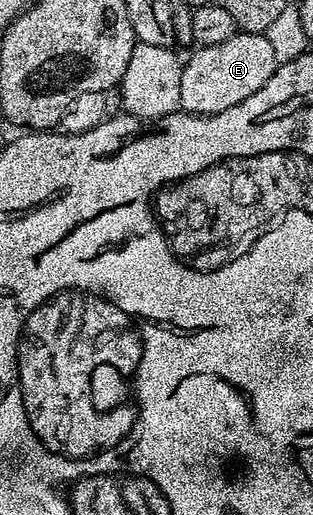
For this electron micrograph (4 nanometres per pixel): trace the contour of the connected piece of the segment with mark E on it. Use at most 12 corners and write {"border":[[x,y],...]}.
{"border":[[237,31],[183,62],[180,109],[217,113],[274,75],[263,33]]}

